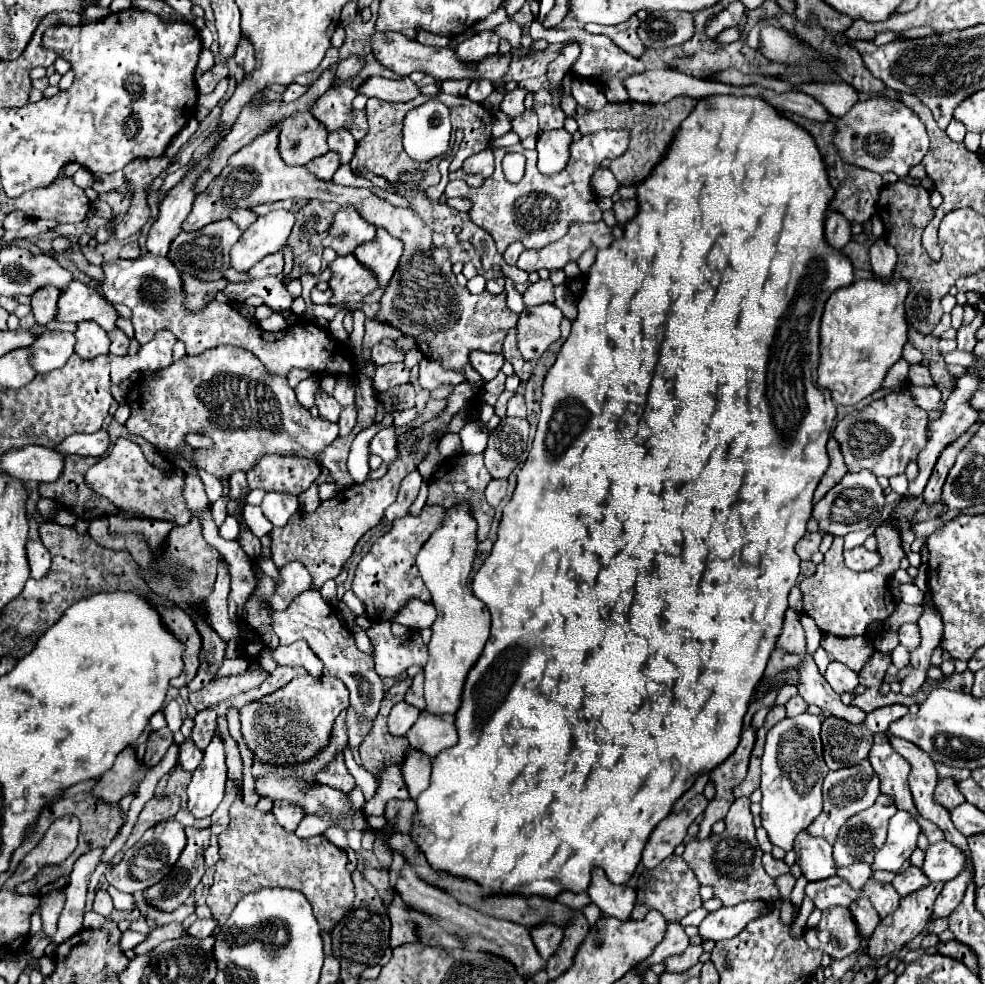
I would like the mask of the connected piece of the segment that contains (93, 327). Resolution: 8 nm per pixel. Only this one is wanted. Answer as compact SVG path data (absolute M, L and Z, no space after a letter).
M79 322L75 330L75 354L81 358L95 358L99 354L109 352L109 336L105 330L101 330L99 324L93 322Z

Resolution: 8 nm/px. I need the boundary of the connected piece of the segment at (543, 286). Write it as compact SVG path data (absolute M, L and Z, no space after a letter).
M537 280L535 284L529 284L527 290L523 292L523 302L525 302L525 306L553 302L553 282L551 280Z

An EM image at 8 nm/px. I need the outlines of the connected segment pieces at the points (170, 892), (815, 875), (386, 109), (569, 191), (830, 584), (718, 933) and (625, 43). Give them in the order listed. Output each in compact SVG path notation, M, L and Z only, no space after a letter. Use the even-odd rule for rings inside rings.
M185 828L185 832L187 846L181 852L173 870L169 872L169 876L145 890L145 898L165 912L179 908L205 874L203 852L211 840L211 828Z
M801 832L797 834L793 850L797 854L797 864L801 866L807 880L823 880L835 876L837 866L831 856L833 846L827 840L809 836L809 832Z
M369 98L367 100L367 106L365 106L365 112L367 112L367 120L369 120L369 132L367 136L357 144L357 152L355 152L355 158L351 160L351 172L355 176L359 176L359 168L365 166L367 170L371 170L373 174L377 176L383 176L387 178L389 182L395 182L395 176L403 176L403 174L415 174L415 172L421 172L421 178L417 182L417 190L425 190L433 184L439 184L441 180L441 174L437 170L437 163L444 158L444 155L434 158L432 162L419 164L415 160L411 160L405 150L403 150L403 144L401 144L401 122L403 122L403 116L413 108L413 102L383 102L383 100L377 100L377 98Z
M601 130L595 134L587 134L583 136L583 140L575 142L575 158L571 158L571 164L555 176L539 174L537 150L525 150L521 144L515 144L509 148L495 148L493 150L495 172L491 178L483 182L483 186L473 188L463 180L453 180L445 188L445 196L471 200L473 206L469 210L469 218L493 236L499 252L505 252L505 248L511 242L521 242L525 248L543 248L563 238L569 226L575 222L601 220L601 210L597 206L597 196L591 190L589 178L605 158L621 156L627 150L627 144L629 144L627 132L619 132L619 130ZM505 152L521 152L527 158L527 170L519 184L511 184L503 178L501 160Z
M881 524L877 528L877 546L883 558L881 566L873 568L871 572L853 572L845 568L844 537L835 536L833 546L825 554L823 562L817 564L817 572L799 584L803 592L803 610L817 622L823 634L863 636L867 634L871 622L885 620L895 610L895 600L887 588L887 578L899 568L899 560L905 556L897 528L891 524Z
M741 902L731 908L723 906L715 912L709 912L709 916L705 916L705 920L699 924L701 938L713 942L729 940L737 936L745 928L745 924L749 924L763 912L767 912L767 906L763 902Z
M631 16L627 22L617 24L617 26L597 26L597 24L587 24L585 30L587 32L595 32L595 34L605 34L609 36L621 50L625 50L627 54L639 58L645 50L645 46L641 44L641 40L637 38L637 26L639 26L639 18Z

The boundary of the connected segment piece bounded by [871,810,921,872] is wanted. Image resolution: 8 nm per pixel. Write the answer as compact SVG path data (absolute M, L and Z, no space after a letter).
M899 810L889 820L889 834L887 842L881 846L881 850L875 856L875 862L871 864L873 870L889 870L897 872L905 860L913 854L917 848L917 838L921 834L919 822L911 812Z

